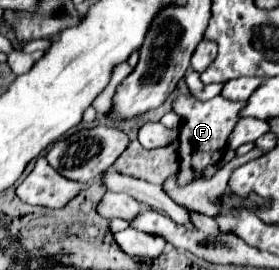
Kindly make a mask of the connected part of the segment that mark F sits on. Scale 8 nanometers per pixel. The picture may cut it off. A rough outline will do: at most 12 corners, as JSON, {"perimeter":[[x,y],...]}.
{"perimeter":[[173,99],[177,185],[221,169],[245,101]]}

